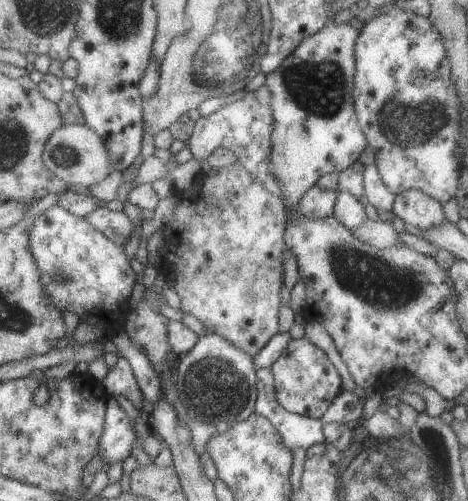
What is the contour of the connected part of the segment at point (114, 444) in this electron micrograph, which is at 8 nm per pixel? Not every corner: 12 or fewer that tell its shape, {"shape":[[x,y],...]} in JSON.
{"shape":[[114,397],[106,402],[98,450],[104,465],[137,444],[132,421]]}

